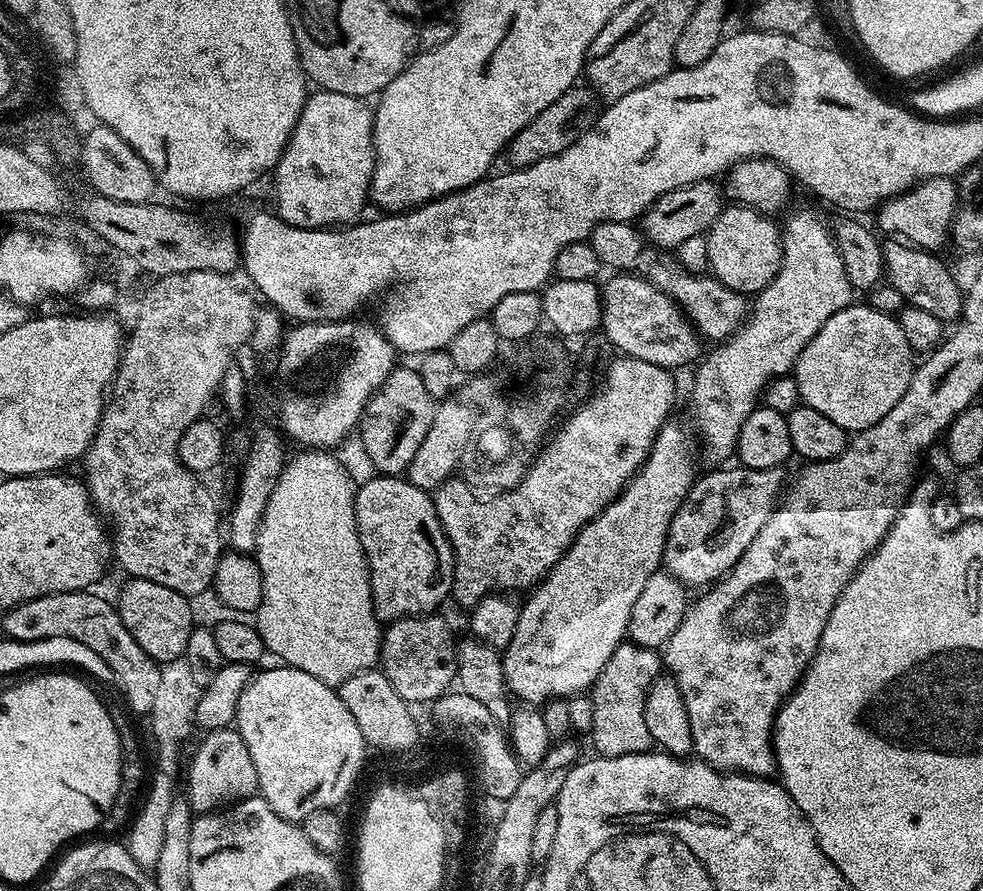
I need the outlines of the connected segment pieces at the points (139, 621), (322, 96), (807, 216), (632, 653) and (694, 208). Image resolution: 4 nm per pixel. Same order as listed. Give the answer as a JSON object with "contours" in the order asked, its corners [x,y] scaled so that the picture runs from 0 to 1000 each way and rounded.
{"contours":[[[[152,651],[129,652],[131,655],[122,664],[120,686],[128,707],[153,734],[153,738],[160,743],[168,743],[187,736],[190,717],[197,704],[194,696],[192,670],[173,662],[170,658],[161,658],[161,653]]],[[[329,101],[318,102],[310,112],[307,128],[279,190],[280,232],[295,254],[353,254],[371,241],[370,228],[373,230],[376,224],[383,165],[378,154],[380,126],[370,117],[373,116],[365,108]]],[[[822,233],[812,235],[796,251],[793,275],[796,290],[791,308],[778,323],[768,329],[761,357],[753,365],[753,369],[740,382],[731,383],[725,389],[728,392],[711,405],[712,414],[704,426],[704,471],[708,475],[706,485],[714,499],[715,515],[717,512],[724,523],[740,517],[737,515],[748,508],[755,474],[759,474],[759,469],[763,469],[763,465],[771,457],[777,434],[787,424],[803,421],[809,414],[816,393],[820,393],[824,379],[828,379],[828,375],[832,375],[832,370],[836,370],[836,366],[840,366],[848,352],[864,345],[869,337],[869,325],[861,312],[847,257],[838,253],[832,239]]],[[[642,721],[630,723],[621,734],[621,743],[612,747],[605,768],[600,773],[604,788],[604,815],[600,823],[605,842],[612,848],[636,848],[660,843],[664,831],[657,819],[654,792],[659,772],[672,758],[673,736],[666,727],[654,727]]],[[[727,201],[711,202],[670,220],[649,247],[656,270],[672,281],[686,281],[698,267],[717,264],[739,229],[738,217],[728,205]]]]}

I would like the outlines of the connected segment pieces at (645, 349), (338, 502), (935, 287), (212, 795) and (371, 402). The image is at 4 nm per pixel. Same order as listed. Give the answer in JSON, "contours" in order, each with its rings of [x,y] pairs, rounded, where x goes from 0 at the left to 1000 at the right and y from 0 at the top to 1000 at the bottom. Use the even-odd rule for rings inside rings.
{"contours":[[[[623,308],[610,323],[612,352],[610,368],[621,379],[624,392],[653,406],[689,415],[713,398],[713,378],[688,338],[650,308]]],[[[305,505],[301,513],[294,515],[289,522],[287,532],[283,536],[283,543],[279,545],[279,552],[275,554],[275,561],[271,563],[271,577],[267,577],[267,590],[262,595],[262,608],[258,627],[266,640],[267,649],[267,672],[263,682],[258,688],[258,699],[264,709],[264,715],[270,728],[282,736],[282,742],[288,743],[292,749],[302,750],[311,756],[316,756],[318,761],[323,761],[323,765],[345,770],[365,754],[372,754],[384,749],[387,740],[387,716],[389,713],[389,697],[383,692],[380,676],[378,675],[378,659],[374,648],[374,632],[368,617],[368,608],[364,604],[362,594],[362,578],[360,577],[360,563],[362,562],[363,540],[358,540],[358,534],[354,531],[354,525],[345,516],[338,512],[334,505]]],[[[903,267],[898,270],[899,309],[901,318],[909,321],[914,330],[929,346],[946,348],[950,357],[961,361],[973,361],[981,348],[979,323],[973,320],[968,305],[943,278],[933,278],[915,267]]],[[[235,816],[223,817],[217,822],[204,825],[203,836],[191,857],[191,890],[189,897],[196,912],[207,914],[227,909],[246,898],[252,898],[262,889],[262,869],[258,860],[258,851],[254,851],[254,842],[250,842],[250,833],[244,823]]],[[[422,412],[400,413],[393,429],[389,429],[387,437],[374,448],[364,477],[364,490],[370,497],[370,507],[375,519],[383,524],[381,529],[392,534],[414,531],[440,470],[442,450],[437,442],[433,442],[433,433],[429,433],[426,416]]]]}

